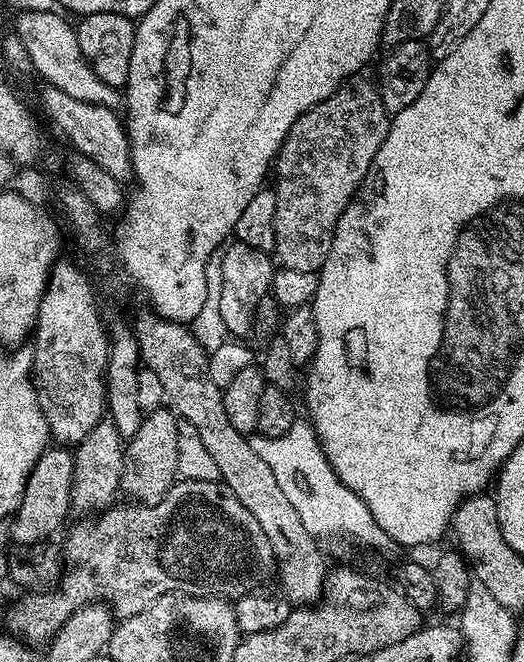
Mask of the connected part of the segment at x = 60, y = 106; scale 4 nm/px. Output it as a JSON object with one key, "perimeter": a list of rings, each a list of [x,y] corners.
{"perimeter":[[[51,86],[45,87],[45,89],[45,92],[40,96],[41,102],[44,103],[44,110],[52,119],[57,130],[76,147],[73,149],[79,155],[98,162],[98,166],[102,166],[102,170],[106,170],[106,174],[110,174],[116,180],[131,181],[134,176],[134,169],[130,141],[121,117],[119,120],[113,109],[106,108],[101,104],[80,102],[78,98],[73,98],[65,91]]]}

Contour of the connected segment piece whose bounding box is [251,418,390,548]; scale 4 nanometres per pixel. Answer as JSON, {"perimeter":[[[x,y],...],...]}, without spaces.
{"perimeter":[[[297,418],[294,426],[290,426],[290,430],[278,438],[256,434],[251,437],[251,441],[254,454],[258,454],[258,458],[270,466],[270,470],[274,470],[278,486],[284,488],[286,498],[290,498],[290,506],[298,510],[298,518],[302,518],[306,530],[310,530],[312,536],[345,536],[368,548],[389,547],[388,535],[382,526],[378,526],[378,522],[374,522],[374,514],[370,514],[366,502],[351,492],[330,466],[320,440],[307,419]]]}

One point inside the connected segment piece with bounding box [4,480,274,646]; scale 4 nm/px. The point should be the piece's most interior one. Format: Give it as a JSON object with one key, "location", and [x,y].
{"location":[198,540]}

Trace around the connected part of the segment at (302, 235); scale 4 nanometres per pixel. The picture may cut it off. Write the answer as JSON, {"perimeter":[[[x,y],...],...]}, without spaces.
{"perimeter":[[[360,74],[349,76],[338,86],[338,90],[334,90],[334,94],[330,94],[330,98],[318,102],[310,111],[300,115],[290,134],[286,134],[274,161],[274,256],[290,270],[319,273],[320,267],[326,262],[326,254],[330,254],[330,242],[338,226],[338,218],[342,218],[348,203],[355,200],[360,185],[364,183],[364,175],[374,162],[374,154],[378,154],[388,133],[390,113],[384,109],[379,87],[371,79],[363,80],[362,77]]]}

